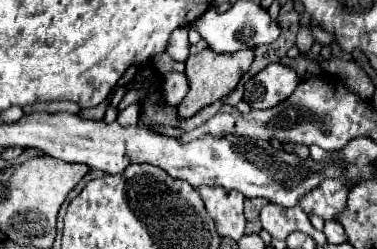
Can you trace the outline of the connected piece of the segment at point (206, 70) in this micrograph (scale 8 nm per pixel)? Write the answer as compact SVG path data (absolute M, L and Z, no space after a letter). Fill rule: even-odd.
M206 47L204 51L190 55L186 59L186 77L190 83L190 91L184 97L184 101L176 107L178 117L188 119L188 117L196 115L200 109L204 109L206 105L212 105L212 103L224 99L238 85L240 77L248 71L252 59L254 59L252 49L244 49L244 51L236 51L236 53L216 53L216 51L210 51L210 47Z

